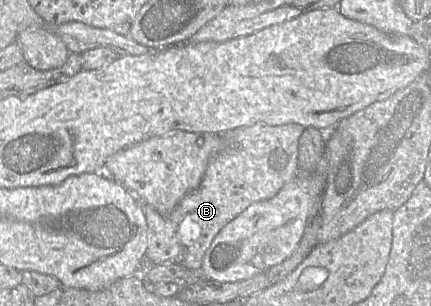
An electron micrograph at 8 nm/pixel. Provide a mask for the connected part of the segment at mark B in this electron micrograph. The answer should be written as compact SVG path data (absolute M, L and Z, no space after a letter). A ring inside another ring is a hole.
M258 123L223 133L225 148L210 160L197 189L188 193L167 215L160 215L151 205L139 200L147 222L148 243L145 258L137 268L137 275L151 265L179 264L193 271L200 271L206 250L213 239L230 221L250 205L274 197L298 173L298 143L304 127L301 124L270 126Z

